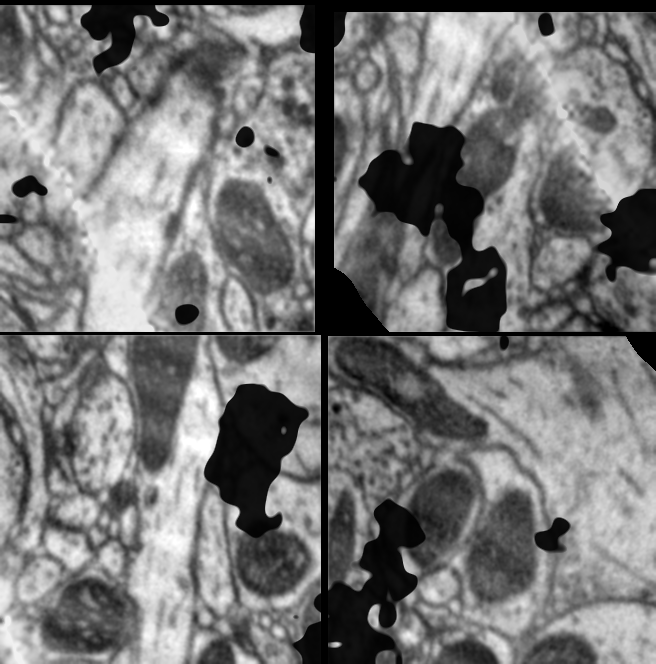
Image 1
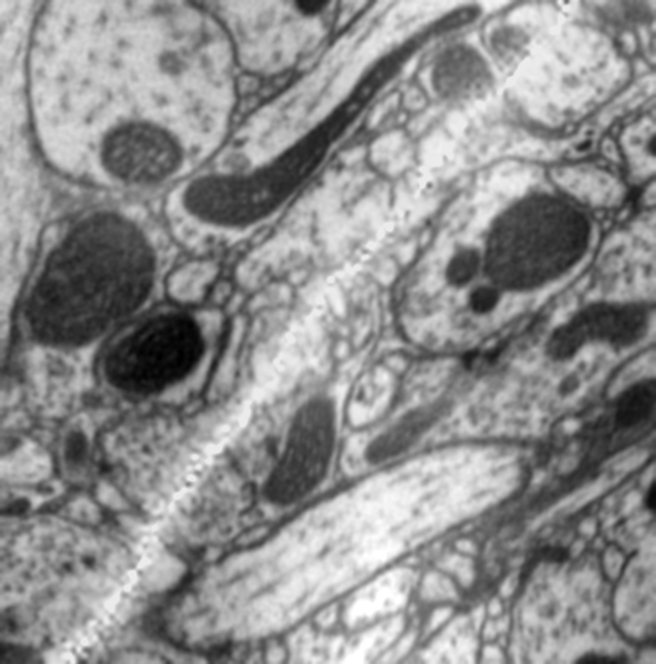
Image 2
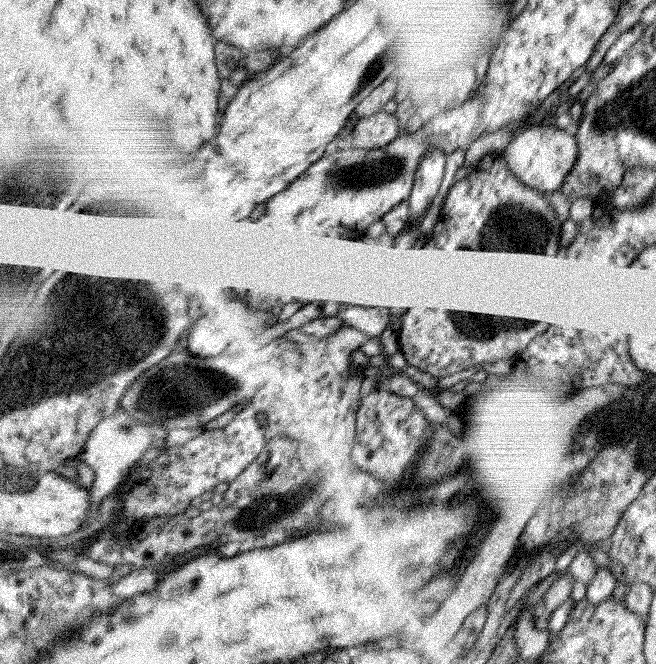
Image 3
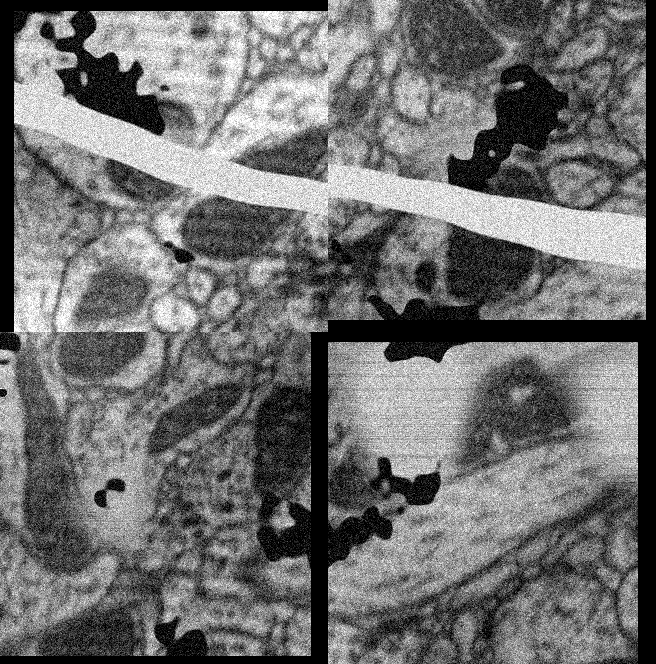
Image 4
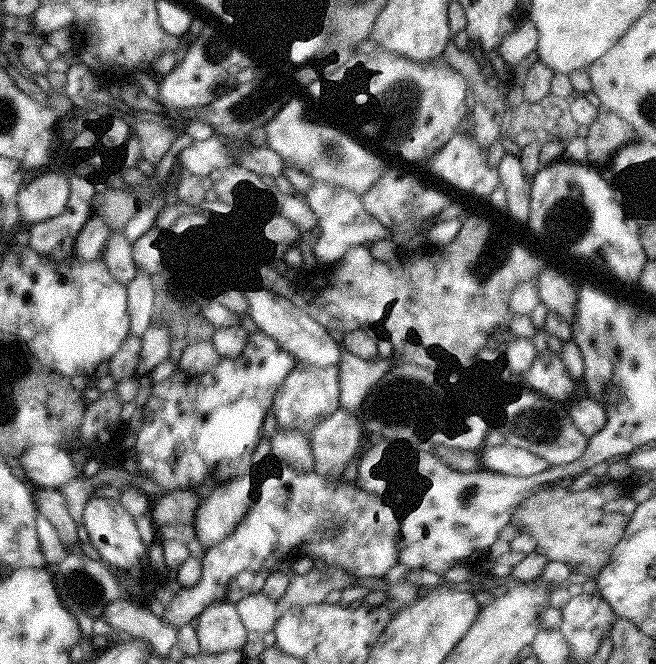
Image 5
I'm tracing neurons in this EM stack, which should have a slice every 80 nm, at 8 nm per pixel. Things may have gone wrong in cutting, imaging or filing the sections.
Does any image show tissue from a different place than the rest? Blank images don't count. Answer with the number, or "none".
5

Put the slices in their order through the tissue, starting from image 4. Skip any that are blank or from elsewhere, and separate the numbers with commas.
4, 1, 2, 3

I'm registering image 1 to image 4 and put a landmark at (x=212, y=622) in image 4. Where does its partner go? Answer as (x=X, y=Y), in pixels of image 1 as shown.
(x=182, y=51)

